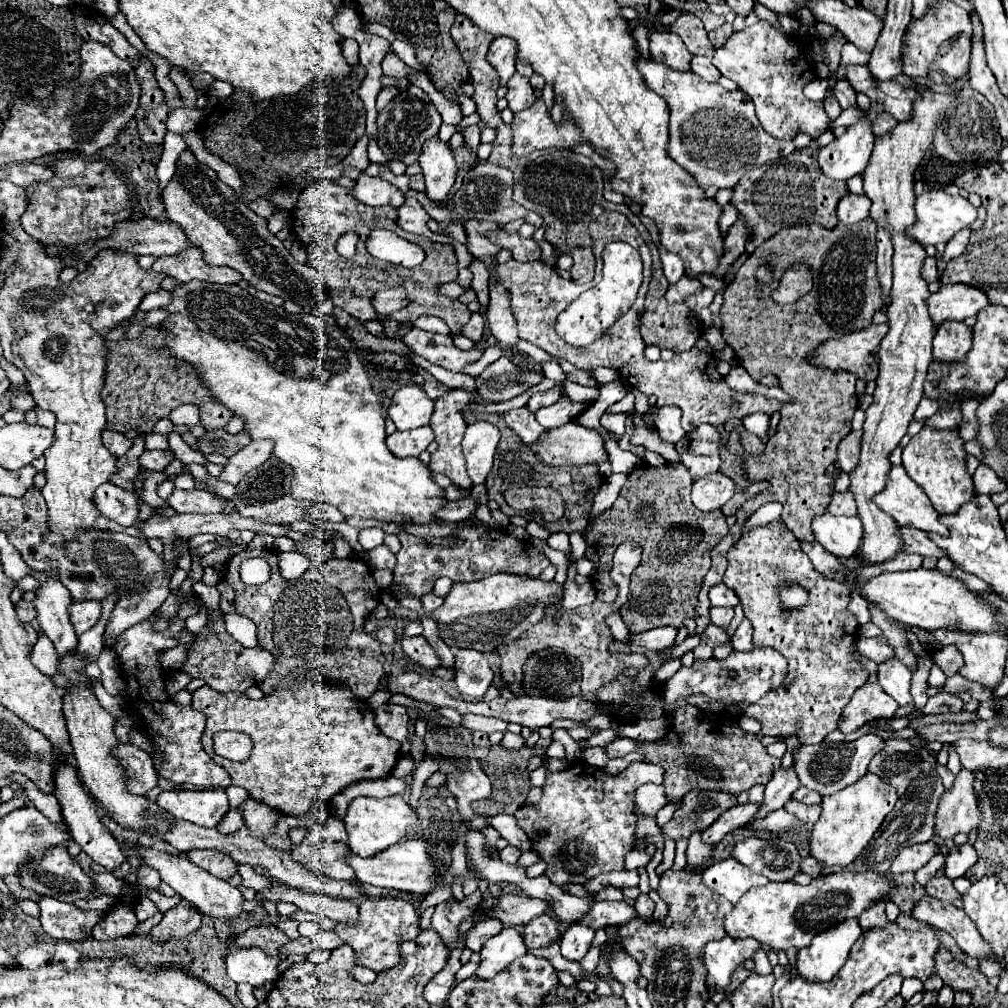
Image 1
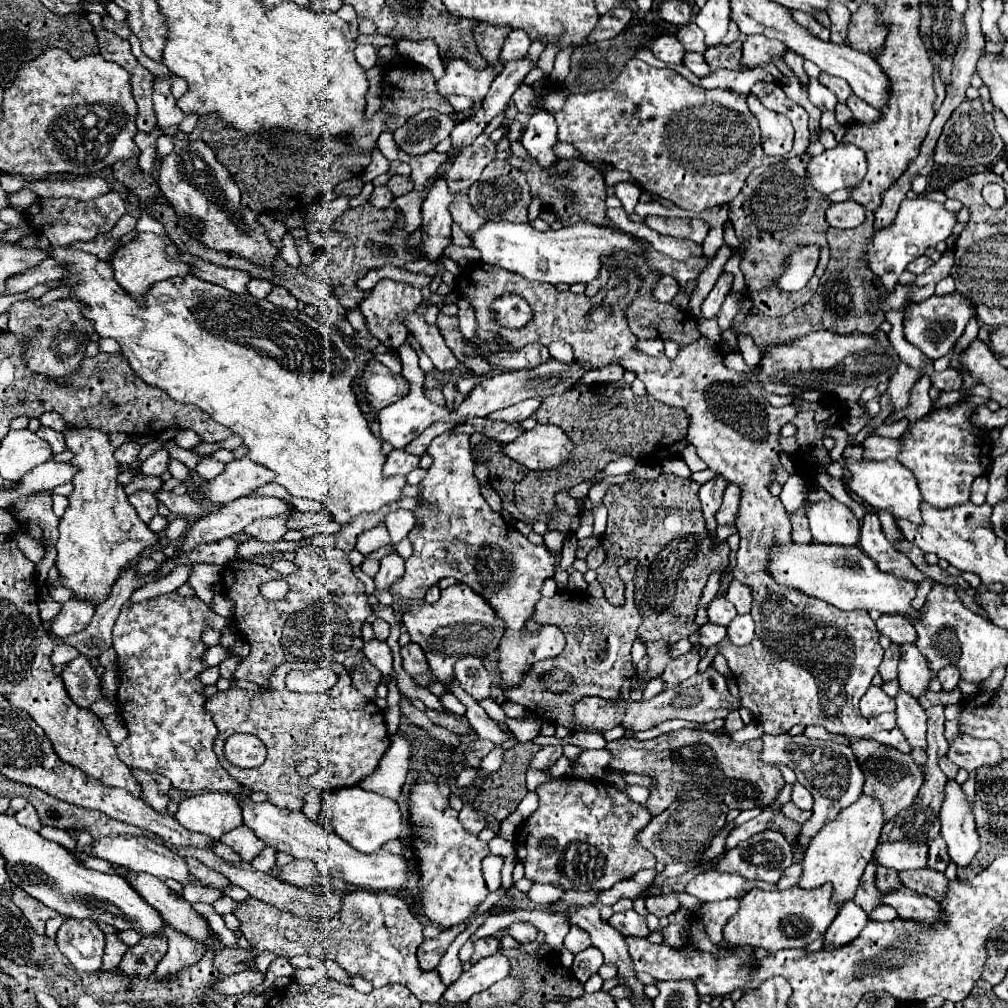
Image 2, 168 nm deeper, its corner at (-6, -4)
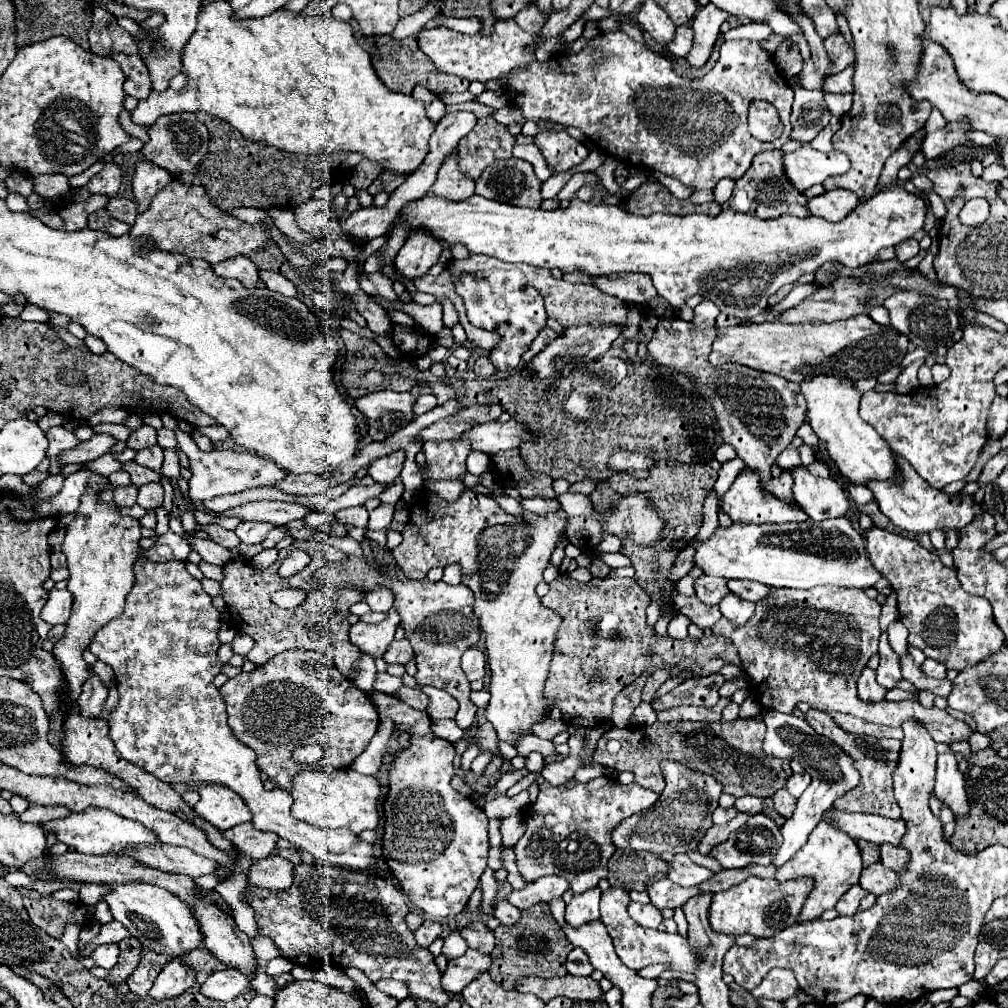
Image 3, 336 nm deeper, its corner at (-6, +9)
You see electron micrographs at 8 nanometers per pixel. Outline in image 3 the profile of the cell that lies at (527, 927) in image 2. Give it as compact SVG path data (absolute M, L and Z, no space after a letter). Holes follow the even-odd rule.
M498 900L498 902L494 904L492 914L494 914L494 918L498 918L502 924L508 924L508 926L510 926L510 924L518 922L520 910L518 910L518 908L514 908L508 900Z

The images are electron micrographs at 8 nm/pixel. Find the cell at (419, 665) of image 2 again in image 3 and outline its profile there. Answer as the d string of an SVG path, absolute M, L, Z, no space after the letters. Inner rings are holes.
M404 638L404 640L394 640L382 658L386 664L406 664L410 658L414 658L412 654L414 652L410 648L410 642Z

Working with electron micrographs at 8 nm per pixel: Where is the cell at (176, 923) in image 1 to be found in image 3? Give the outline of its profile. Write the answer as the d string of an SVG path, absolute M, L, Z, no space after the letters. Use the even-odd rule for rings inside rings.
M180 958L170 960L164 970L158 974L158 978L154 980L154 986L150 988L150 996L154 1000L172 1000L182 996L184 992L188 992L194 984L194 972L190 972L190 968L186 968Z

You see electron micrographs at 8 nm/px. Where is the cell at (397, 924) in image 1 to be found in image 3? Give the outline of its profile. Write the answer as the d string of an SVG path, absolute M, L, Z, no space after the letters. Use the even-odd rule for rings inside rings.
M300 864L294 868L292 886L278 896L248 892L246 900L256 912L258 930L268 936L282 956L306 968L338 966L358 968L372 984L378 980L404 982L410 994L444 1006L452 996L440 986L434 956L420 948L404 916L408 904L402 890L390 878L338 868L332 864Z

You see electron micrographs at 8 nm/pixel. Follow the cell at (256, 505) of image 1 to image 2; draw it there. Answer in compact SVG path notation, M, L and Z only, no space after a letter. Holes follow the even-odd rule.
M292 509L288 513L282 513L282 515L276 515L276 517L262 517L258 521L252 521L244 529L244 533L250 535L250 537L254 537L254 539L266 541L266 543L278 541L288 531L286 523L288 523L288 517L292 517L292 513L296 513L296 509Z

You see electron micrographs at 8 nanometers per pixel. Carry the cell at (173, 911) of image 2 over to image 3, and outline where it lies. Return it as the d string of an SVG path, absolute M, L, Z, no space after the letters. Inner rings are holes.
M198 904L192 908L204 934L204 946L226 966L240 970L248 980L258 970L258 958L250 938L238 930L230 916L222 916L212 904Z

